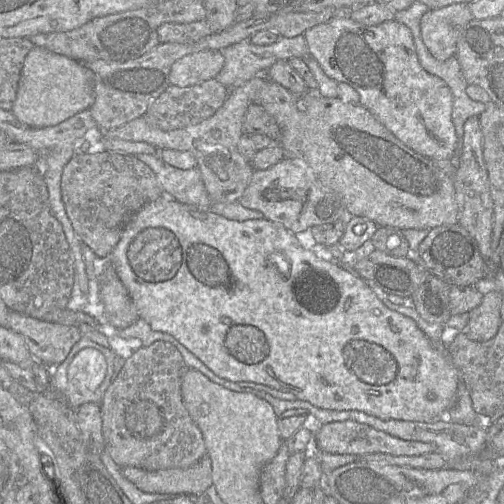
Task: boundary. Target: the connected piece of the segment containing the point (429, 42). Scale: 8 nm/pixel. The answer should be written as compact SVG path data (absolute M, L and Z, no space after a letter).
M466 3L430 9L420 20L421 36L427 50L438 61L454 57L460 34L472 20L472 13Z

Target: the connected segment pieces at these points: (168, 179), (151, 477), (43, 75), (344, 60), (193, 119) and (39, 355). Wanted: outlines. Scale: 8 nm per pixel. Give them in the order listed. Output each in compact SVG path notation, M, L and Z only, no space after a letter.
M137 154L135 156L151 168L164 194L170 198L202 210L208 210L211 205L215 204L209 198L201 171L197 166L182 170L166 163L155 154Z
M208 455L186 469L148 471L127 466L121 470L125 478L147 493L205 495L213 484L211 459Z
M34 47L24 60L11 113L30 127L44 128L89 110L94 98L94 75L84 63Z
M348 12L338 14L330 20L320 23L304 32L305 41L308 47L309 54L317 60L324 73L332 80L338 83L347 83L354 90L356 90L360 96L360 105L368 109L377 120L384 125L398 140L406 145L416 153L427 157L431 160L453 160L458 154L458 138L456 135L455 127L452 122L452 105L453 96L449 87L440 78L429 74L420 65L415 43L413 40L411 30L404 24L394 20L382 22L377 25L363 25L348 16Z
M215 78L187 87L169 85L149 106L144 118L151 126L164 131L196 125L213 116L223 105L228 93L229 89Z
M8 311L9 328L19 333L31 355L49 367L62 363L83 334L79 327L35 319Z

